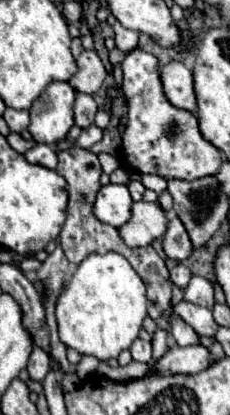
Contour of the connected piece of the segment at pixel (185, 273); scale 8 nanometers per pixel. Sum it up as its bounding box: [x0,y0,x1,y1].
[171,263,191,289]

